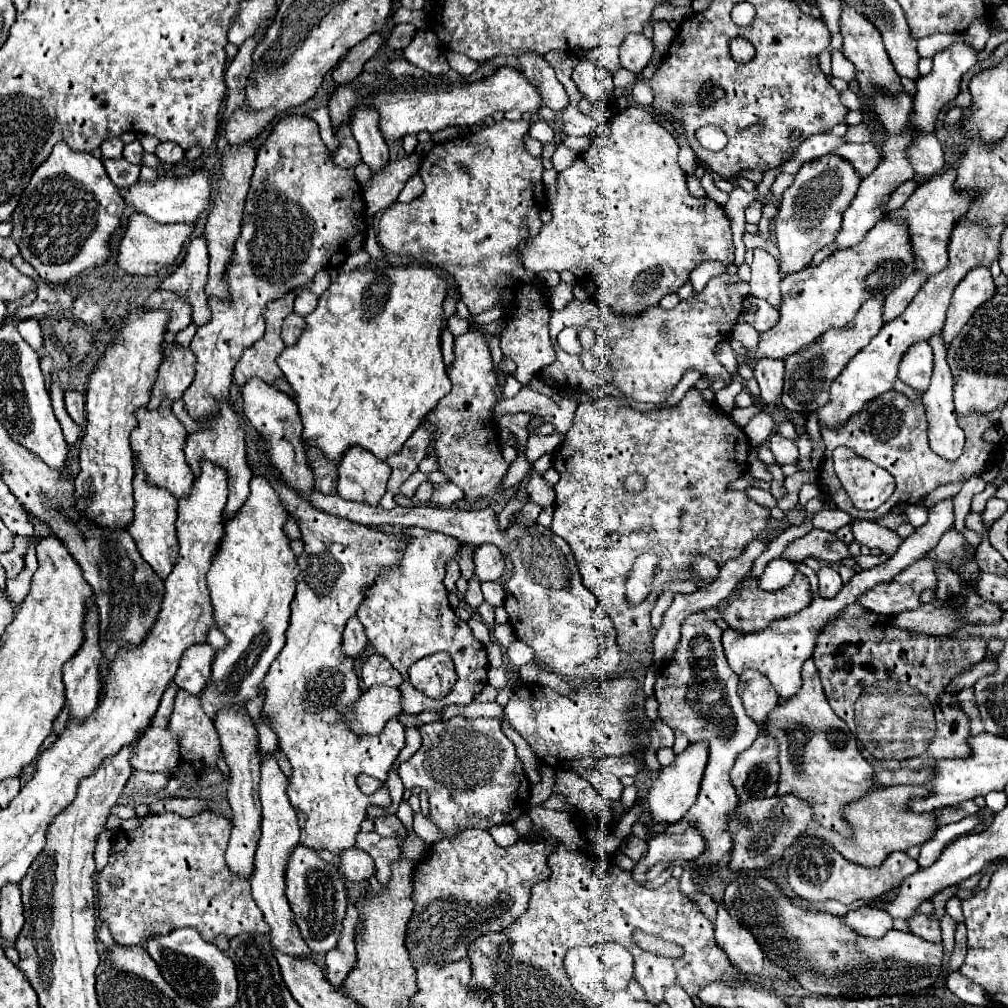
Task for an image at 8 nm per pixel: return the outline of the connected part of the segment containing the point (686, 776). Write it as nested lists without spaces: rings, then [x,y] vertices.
[[[690,743],[688,749],[684,749],[682,753],[676,755],[674,763],[668,767],[662,767],[660,773],[656,775],[656,779],[652,781],[644,803],[646,803],[646,811],[650,813],[650,819],[658,825],[670,825],[670,823],[678,823],[688,809],[694,805],[696,795],[698,795],[698,787],[702,781],[702,773],[708,761],[708,749],[704,743]]]

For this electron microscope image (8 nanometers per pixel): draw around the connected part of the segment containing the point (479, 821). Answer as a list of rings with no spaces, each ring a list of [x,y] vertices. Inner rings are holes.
[[[452,717],[448,721],[434,721],[428,725],[420,725],[422,747],[398,767],[400,779],[406,789],[426,789],[430,793],[430,815],[432,823],[446,837],[458,835],[462,829],[480,827],[492,829],[496,825],[514,823],[522,817],[530,807],[530,783],[524,775],[522,761],[516,757],[514,743],[504,735],[498,719],[464,719]]]

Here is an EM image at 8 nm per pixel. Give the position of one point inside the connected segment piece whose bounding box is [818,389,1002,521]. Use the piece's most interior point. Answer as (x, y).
(891, 431)

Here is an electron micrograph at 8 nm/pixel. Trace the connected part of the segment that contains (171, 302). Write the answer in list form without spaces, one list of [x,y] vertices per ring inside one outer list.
[[[156,289],[150,297],[148,297],[148,303],[150,309],[170,309],[170,321],[168,321],[168,331],[182,331],[186,329],[190,323],[192,323],[192,309],[190,309],[190,303],[186,303],[186,299],[180,295],[180,293],[174,293],[174,291],[164,291],[164,289]]]

